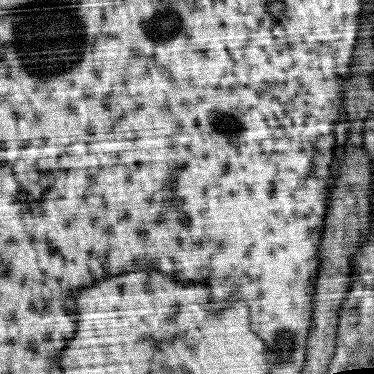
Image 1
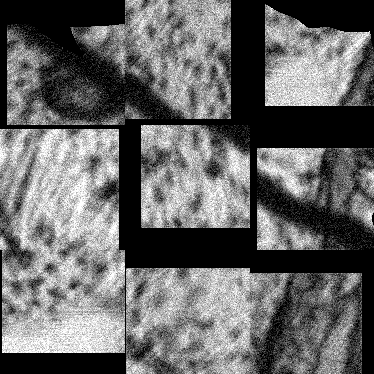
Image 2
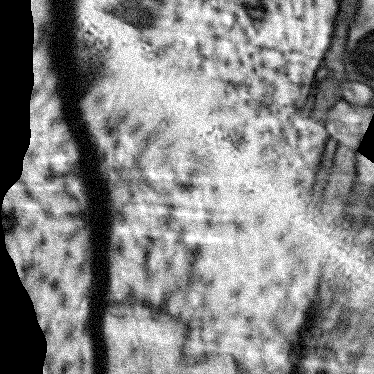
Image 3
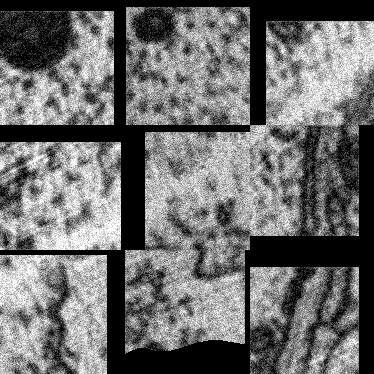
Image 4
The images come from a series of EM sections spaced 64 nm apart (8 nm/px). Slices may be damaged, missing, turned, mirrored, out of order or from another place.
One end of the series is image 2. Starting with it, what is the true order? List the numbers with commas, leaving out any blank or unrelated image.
2, 3, 4, 1

